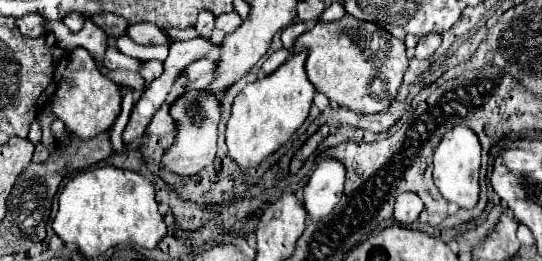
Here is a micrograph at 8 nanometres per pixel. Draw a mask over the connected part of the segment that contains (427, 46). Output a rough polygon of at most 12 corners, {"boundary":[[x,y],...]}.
{"boundary":[[441,35],[419,39],[415,57],[429,59],[441,45]]}

